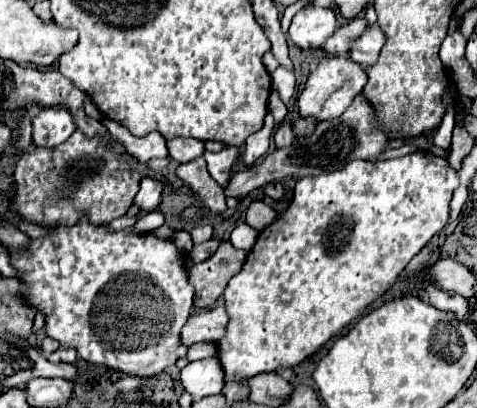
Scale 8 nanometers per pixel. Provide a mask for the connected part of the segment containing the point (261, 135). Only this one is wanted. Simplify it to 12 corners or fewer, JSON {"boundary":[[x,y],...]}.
{"boundary":[[266,115],[264,127],[246,139],[244,165],[260,159],[274,133],[274,119]]}

